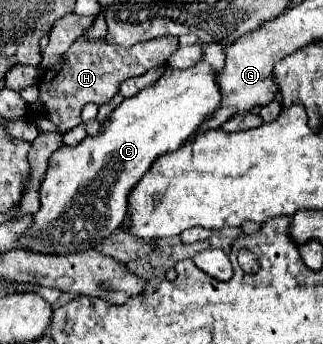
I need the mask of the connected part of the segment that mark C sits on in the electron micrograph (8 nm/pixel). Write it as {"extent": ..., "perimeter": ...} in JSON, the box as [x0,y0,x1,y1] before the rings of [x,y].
{"extent":[20,43,224,255],"perimeter":[[[208,43],[198,65],[178,71],[166,69],[154,85],[124,99],[96,137],[88,135],[76,147],[62,145],[54,151],[40,185],[40,209],[34,213],[32,229],[20,239],[20,247],[68,255],[92,249],[110,237],[126,219],[130,189],[142,179],[154,159],[180,149],[218,109],[222,89],[216,79],[222,73],[222,65],[224,47]]]}

